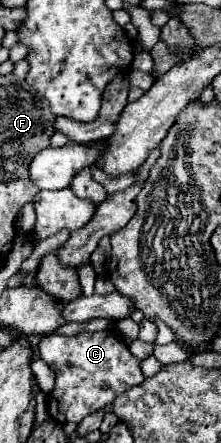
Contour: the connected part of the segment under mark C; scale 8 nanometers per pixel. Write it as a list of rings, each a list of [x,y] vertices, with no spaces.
[[[83,332],[83,334],[71,336],[71,338],[51,334],[41,340],[39,352],[41,352],[41,358],[49,364],[49,368],[57,374],[55,388],[49,394],[49,400],[51,400],[49,402],[49,416],[55,418],[59,424],[81,422],[85,416],[89,416],[105,406],[111,406],[119,394],[123,394],[125,390],[129,390],[145,380],[139,360],[129,352],[129,346],[119,338],[119,334],[115,334],[115,338],[111,338],[109,332],[95,332],[95,334]]]

